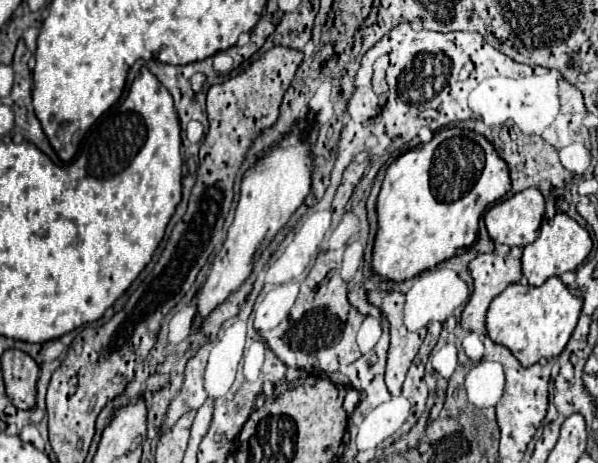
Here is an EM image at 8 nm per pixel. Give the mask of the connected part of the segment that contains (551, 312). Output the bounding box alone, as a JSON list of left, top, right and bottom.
[486,277,582,367]

